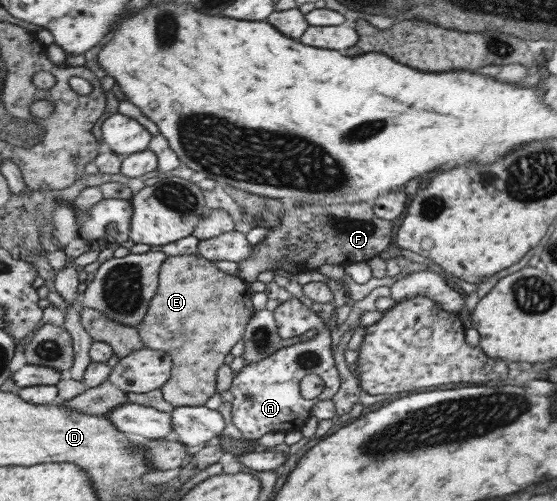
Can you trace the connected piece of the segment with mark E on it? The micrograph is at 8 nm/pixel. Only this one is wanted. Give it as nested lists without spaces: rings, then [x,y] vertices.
[[[198,254],[168,256],[161,265],[159,279],[159,289],[150,303],[148,313],[142,323],[137,325],[140,338],[144,340],[146,348],[162,350],[173,357],[173,376],[168,384],[161,387],[164,399],[174,407],[204,406],[217,392],[219,369],[234,345],[244,338],[244,331],[256,312],[248,293],[248,283],[239,276],[220,271],[209,259]]]

